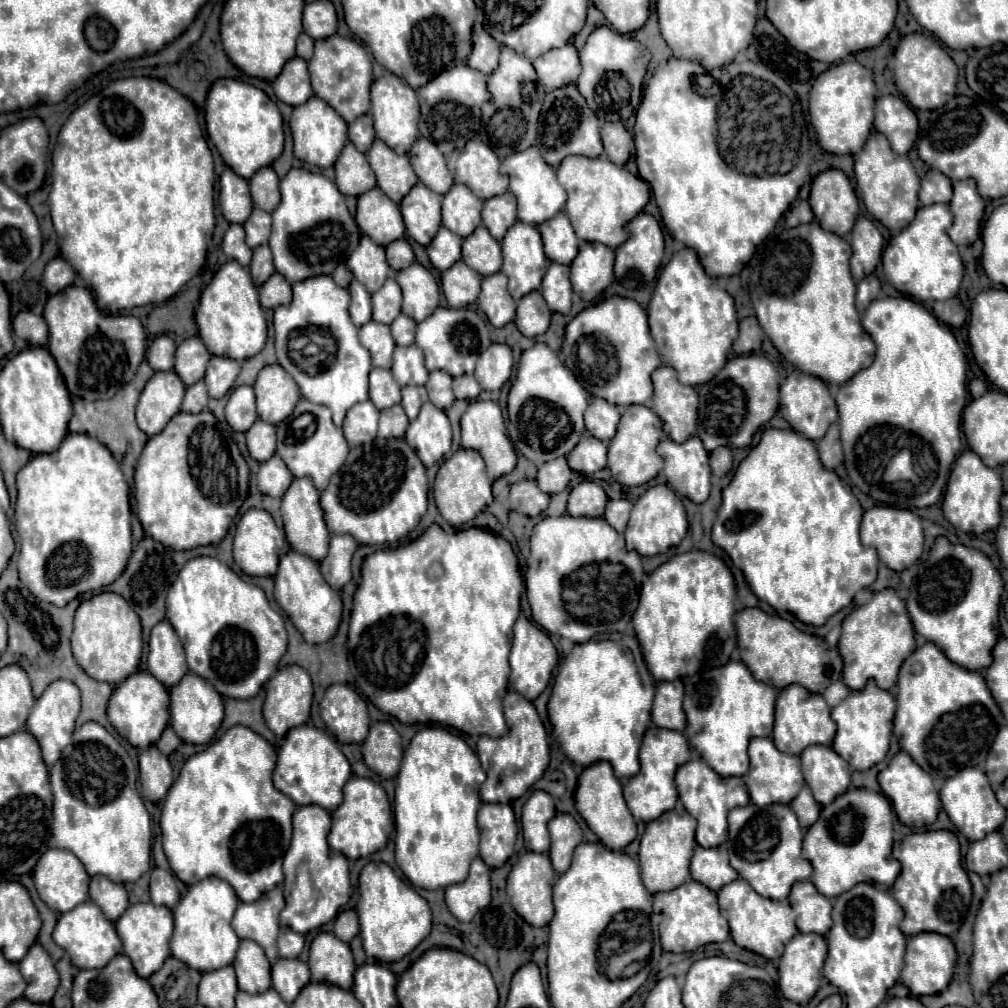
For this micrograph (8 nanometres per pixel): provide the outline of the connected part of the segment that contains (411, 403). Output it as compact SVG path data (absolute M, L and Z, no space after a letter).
M407 386L407 388L401 388L401 394L403 394L401 406L405 408L409 420L413 420L419 414L421 404L425 402L425 392L419 386Z

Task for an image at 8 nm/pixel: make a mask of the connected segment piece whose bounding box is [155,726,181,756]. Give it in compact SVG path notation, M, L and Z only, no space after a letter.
M167 726L167 728L163 730L163 734L161 734L161 738L157 740L157 744L155 744L155 746L157 746L163 754L167 754L167 756L169 756L169 754L179 746L179 744L181 744L179 736L175 736L175 732Z

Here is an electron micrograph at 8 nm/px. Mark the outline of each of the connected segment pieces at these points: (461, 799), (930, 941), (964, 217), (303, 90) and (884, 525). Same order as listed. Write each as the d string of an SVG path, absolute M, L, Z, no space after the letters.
M423 728L409 742L395 786L395 858L397 866L413 886L435 890L455 884L467 876L467 868L479 850L479 828L475 816L481 806L479 786L483 780L485 772L475 752L463 738L455 736L447 728Z
M921 932L907 938L907 954L905 954L905 968L901 970L901 982L911 990L915 996L923 994L939 994L947 988L953 968L957 962L957 952L949 936L937 932Z
M955 180L953 198L949 202L953 212L953 226L947 230L957 246L971 244L979 238L979 226L985 210L983 198L975 192L973 180Z
M291 58L285 66L283 72L273 80L273 92L275 96L289 104L303 104L303 100L311 98L311 82L307 76L307 62L303 58Z
M873 506L865 510L863 522L861 522L861 542L863 546L875 548L879 554L879 560L887 564L891 570L905 570L909 568L923 552L923 528L921 518L913 514L911 510L891 508L891 506Z

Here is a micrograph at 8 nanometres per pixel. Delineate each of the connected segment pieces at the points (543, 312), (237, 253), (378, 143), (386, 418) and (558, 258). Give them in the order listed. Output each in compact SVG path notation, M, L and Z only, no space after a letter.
M529 292L519 300L515 326L523 336L533 338L545 334L545 330L549 328L549 320L551 320L551 310L547 308L539 292Z
M231 224L229 230L225 232L223 252L225 252L227 258L237 260L243 268L249 266L249 262L251 262L251 248L245 242L245 232L243 232L241 224Z
M373 140L373 146L367 152L369 164L377 176L377 186L395 202L403 200L403 196L413 188L417 176L409 164L407 156L395 154L383 140Z
M399 404L381 410L379 416L379 436L383 438L403 438L409 420Z
M561 210L551 220L545 220L537 226L543 236L545 254L549 260L559 264L571 264L575 252L579 252L579 240L567 220L567 214Z

